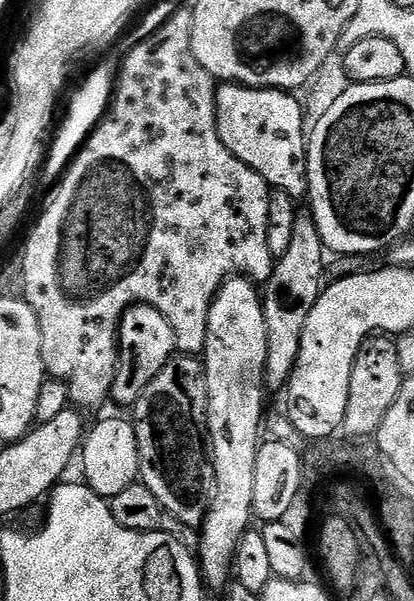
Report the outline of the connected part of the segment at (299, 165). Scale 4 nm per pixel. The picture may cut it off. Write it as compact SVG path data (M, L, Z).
M223 82L215 89L215 125L221 142L272 189L280 188L299 202L307 196L307 141L298 95L281 88L246 88Z

